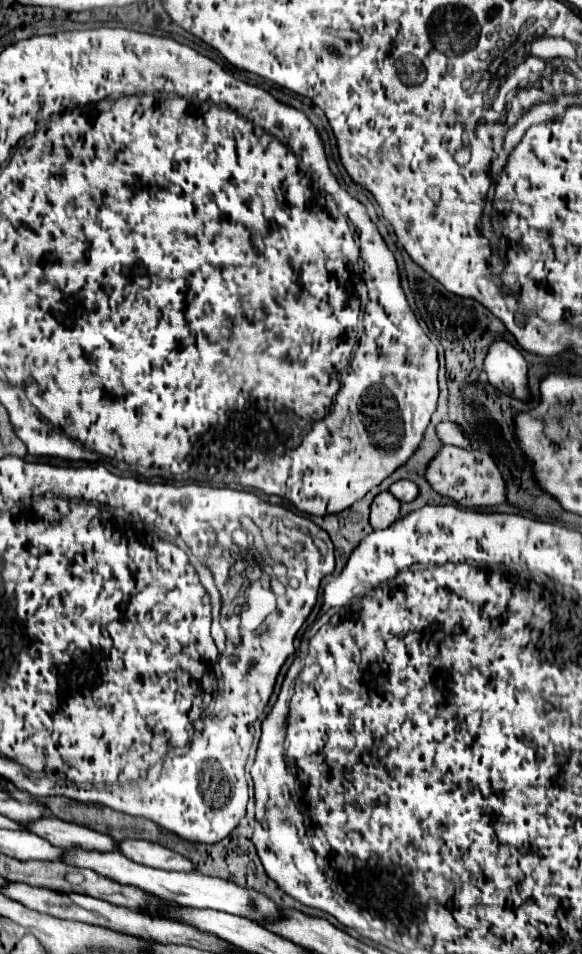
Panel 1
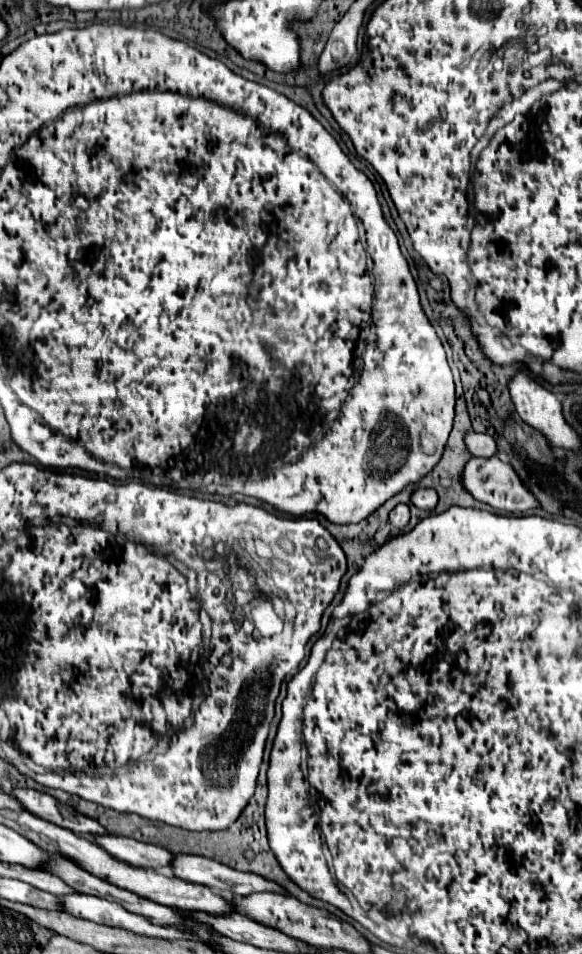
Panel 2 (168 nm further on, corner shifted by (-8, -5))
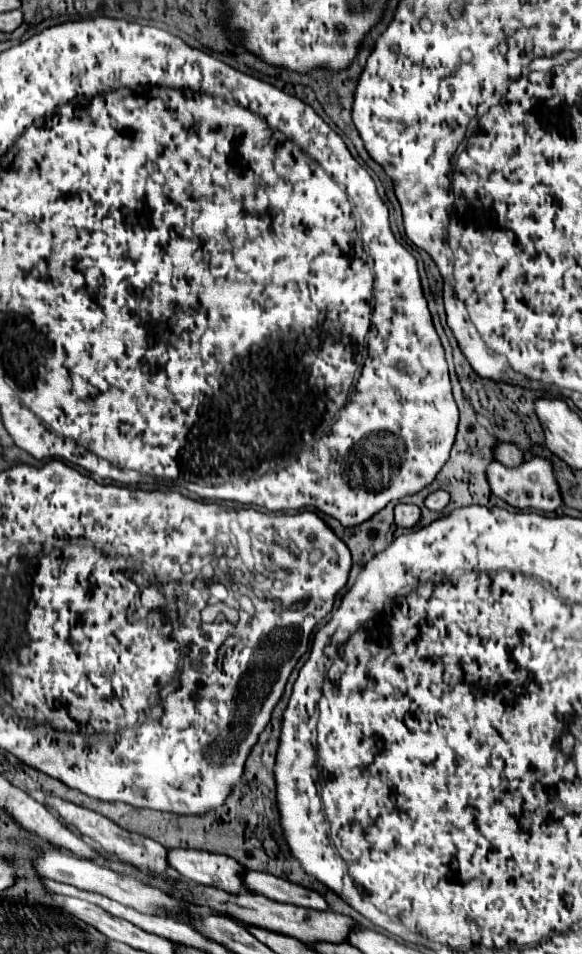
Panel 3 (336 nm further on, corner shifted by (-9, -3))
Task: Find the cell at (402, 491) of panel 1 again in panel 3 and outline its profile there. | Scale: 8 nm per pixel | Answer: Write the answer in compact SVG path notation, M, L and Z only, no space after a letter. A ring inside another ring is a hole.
M434 491L424 499L424 505L432 511L442 511L448 501L450 501L450 495L446 491Z

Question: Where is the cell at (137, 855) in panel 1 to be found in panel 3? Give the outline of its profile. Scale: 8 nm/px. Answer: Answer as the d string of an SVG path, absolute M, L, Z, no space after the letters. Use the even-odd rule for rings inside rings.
M246 871L246 875L242 875L242 883L246 883L246 891L250 891L254 895L264 895L278 903L290 903L290 905L318 909L318 911L328 909L324 897L318 895L316 891L306 889L298 883L292 883L288 879L278 879L270 873Z

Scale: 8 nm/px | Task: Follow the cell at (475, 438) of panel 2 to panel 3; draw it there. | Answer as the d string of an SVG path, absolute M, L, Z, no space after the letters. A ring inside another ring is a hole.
M498 443L494 447L494 459L500 461L502 465L506 465L506 467L516 467L518 463L524 461L522 451L512 443Z

